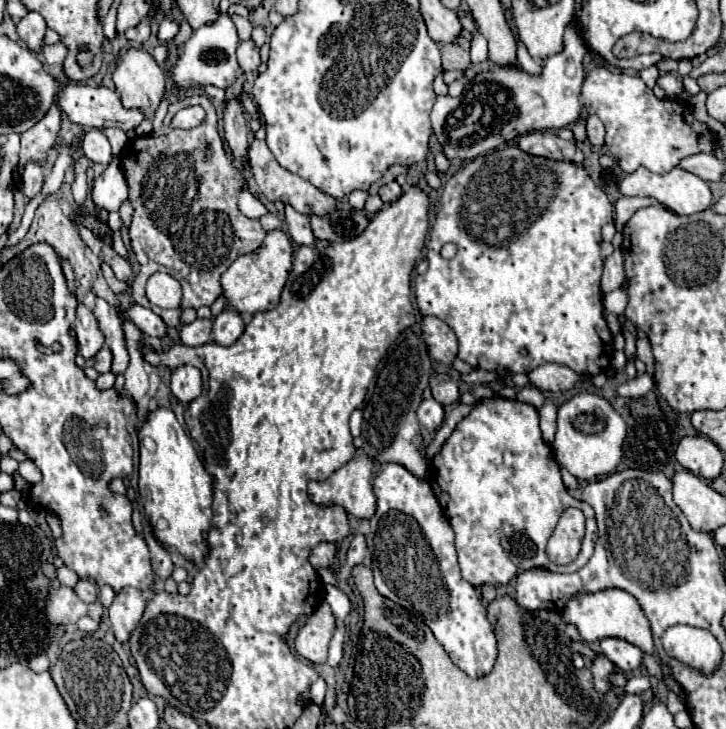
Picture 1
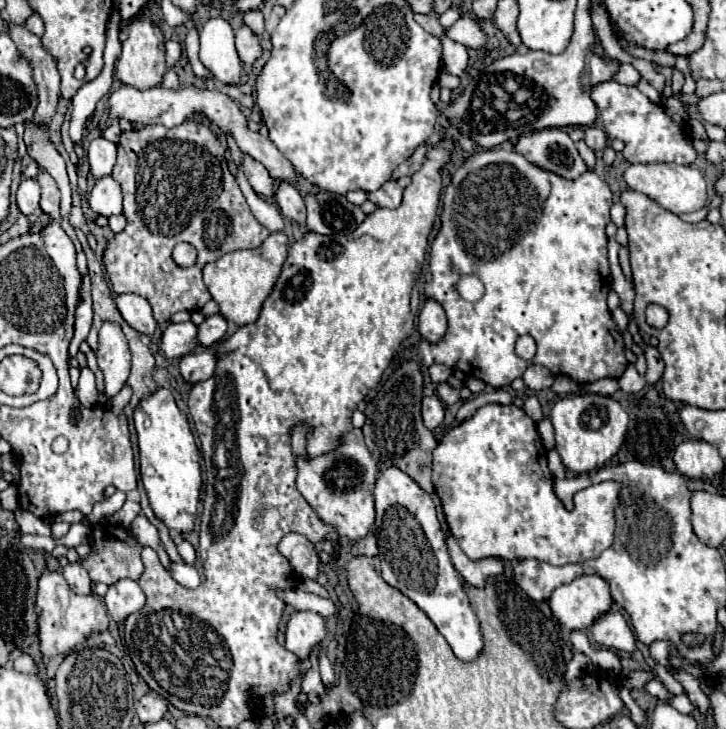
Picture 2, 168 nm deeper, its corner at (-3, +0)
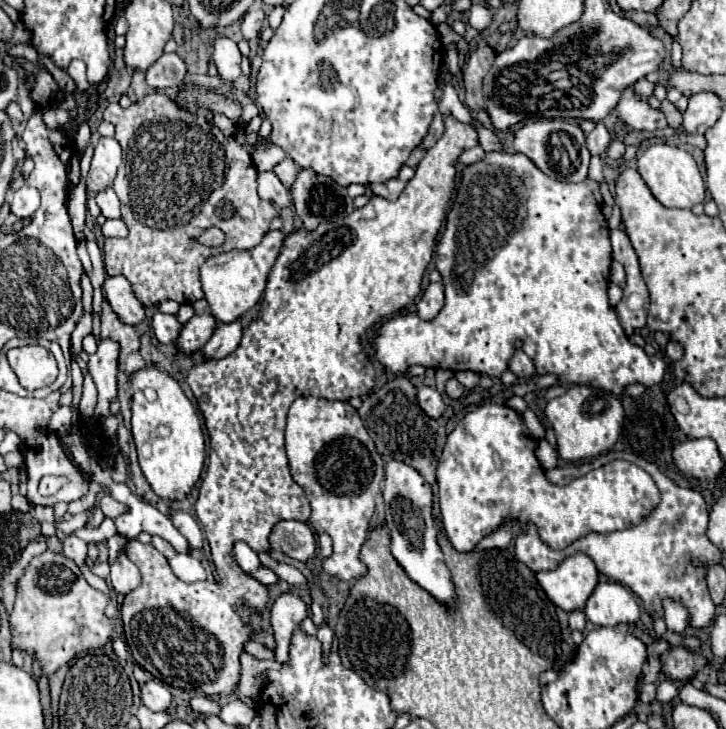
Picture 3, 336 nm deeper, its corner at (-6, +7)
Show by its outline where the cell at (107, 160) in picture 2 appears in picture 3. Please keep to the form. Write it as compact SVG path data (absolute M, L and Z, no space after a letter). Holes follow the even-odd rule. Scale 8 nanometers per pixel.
M100 138L100 142L94 148L86 190L98 192L110 186L120 164L122 164L122 150L116 138Z

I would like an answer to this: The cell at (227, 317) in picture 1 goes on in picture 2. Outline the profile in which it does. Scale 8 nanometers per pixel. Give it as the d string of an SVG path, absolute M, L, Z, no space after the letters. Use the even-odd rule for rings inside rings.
M221 315L205 317L205 321L197 327L197 343L201 347L211 347L223 339L227 331L227 321Z

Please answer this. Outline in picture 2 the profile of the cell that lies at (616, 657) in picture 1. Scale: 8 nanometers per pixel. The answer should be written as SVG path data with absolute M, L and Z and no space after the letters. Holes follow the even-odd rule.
M609 609L605 615L595 619L589 631L593 639L607 649L635 651L635 635L619 609Z

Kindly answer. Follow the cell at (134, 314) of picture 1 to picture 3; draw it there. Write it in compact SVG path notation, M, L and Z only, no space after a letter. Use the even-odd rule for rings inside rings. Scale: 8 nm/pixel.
M122 276L106 278L106 282L102 284L102 292L108 298L112 310L122 318L122 322L136 326L146 318L144 306L142 306L142 302L138 302L138 298L126 278L122 278Z

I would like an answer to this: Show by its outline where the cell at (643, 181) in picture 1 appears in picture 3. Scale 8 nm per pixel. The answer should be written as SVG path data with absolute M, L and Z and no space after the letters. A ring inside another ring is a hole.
M658 144L646 148L642 154L638 154L638 172L648 184L650 192L658 202L662 202L666 208L692 208L700 202L704 202L706 186L702 180L702 174L698 170L696 160L682 148Z

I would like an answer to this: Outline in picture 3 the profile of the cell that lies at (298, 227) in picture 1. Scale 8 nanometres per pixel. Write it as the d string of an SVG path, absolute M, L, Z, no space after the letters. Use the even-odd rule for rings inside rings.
M286 158L282 164L278 164L274 168L274 172L280 178L280 182L290 190L292 184L294 184L294 180L296 180L296 176L298 176L298 166L290 158Z

